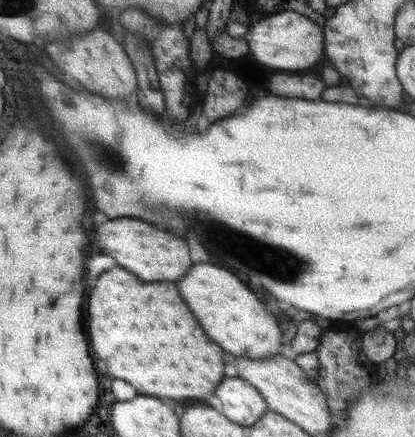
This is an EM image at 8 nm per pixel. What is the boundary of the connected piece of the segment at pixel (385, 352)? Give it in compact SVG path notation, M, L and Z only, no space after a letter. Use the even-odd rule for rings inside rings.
M375 327L363 335L361 351L369 357L371 363L383 365L389 357L393 357L399 349L399 341L393 333L383 331L383 327Z

